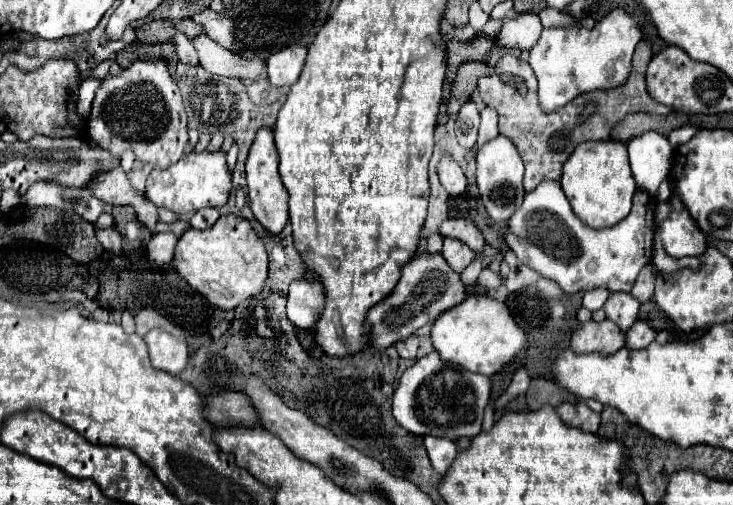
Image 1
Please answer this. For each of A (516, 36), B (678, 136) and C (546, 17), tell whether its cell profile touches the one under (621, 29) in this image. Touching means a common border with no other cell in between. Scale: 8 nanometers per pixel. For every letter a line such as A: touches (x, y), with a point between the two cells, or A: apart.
A: touches (536, 41)
B: apart
C: touches (559, 26)

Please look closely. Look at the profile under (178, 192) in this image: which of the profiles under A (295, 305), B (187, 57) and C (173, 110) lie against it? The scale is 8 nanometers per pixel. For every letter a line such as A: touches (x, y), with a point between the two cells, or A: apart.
A: apart
B: apart
C: touches (168, 165)

